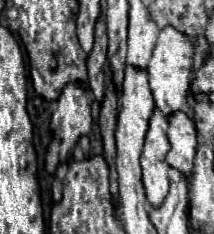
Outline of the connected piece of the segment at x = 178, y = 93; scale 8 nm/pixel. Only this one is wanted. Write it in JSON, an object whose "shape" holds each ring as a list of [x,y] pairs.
{"shape":[[[171,26],[163,28],[159,38],[157,38],[155,52],[151,56],[151,64],[149,64],[147,72],[149,72],[149,86],[151,86],[151,92],[153,92],[155,104],[165,116],[171,116],[177,110],[183,110],[183,106],[187,102],[189,84],[191,84],[191,66],[193,66],[191,38],[177,32]]]}

